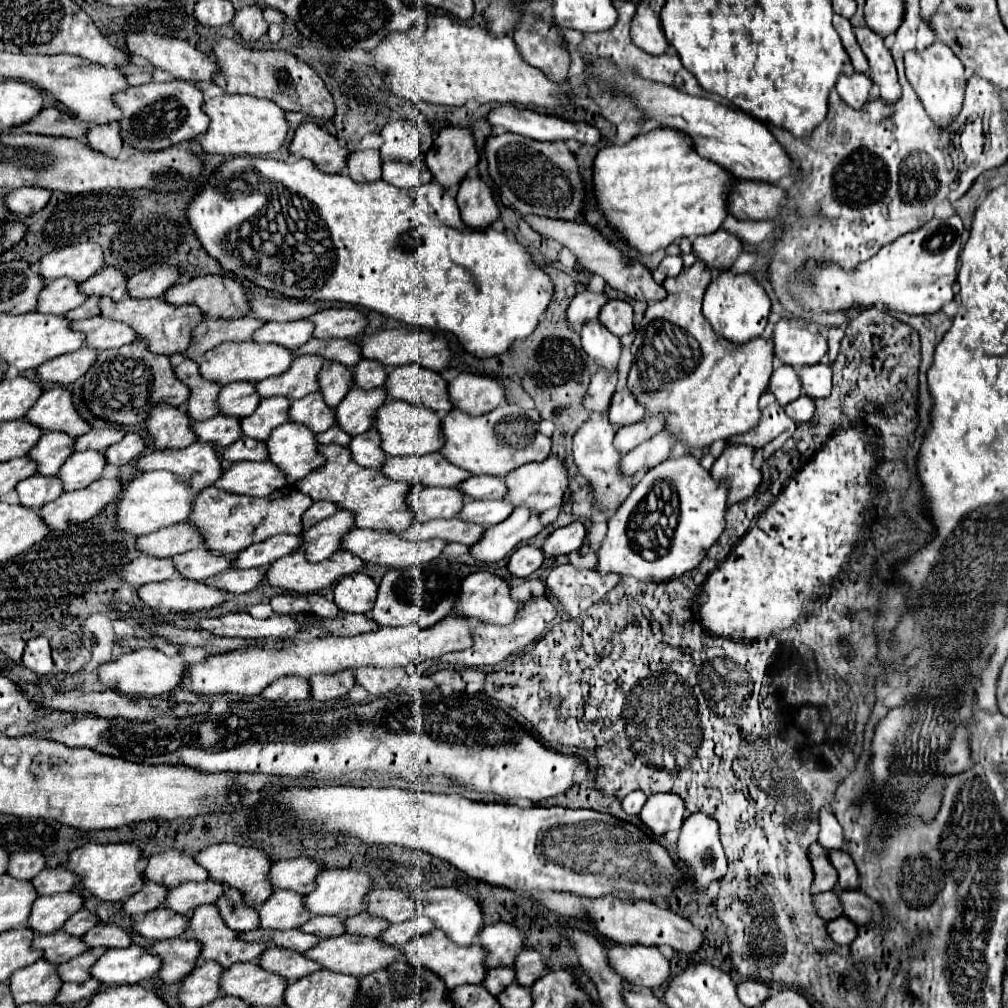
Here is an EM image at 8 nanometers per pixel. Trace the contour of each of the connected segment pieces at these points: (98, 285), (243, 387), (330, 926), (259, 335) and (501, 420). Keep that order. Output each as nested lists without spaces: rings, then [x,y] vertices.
[[[102,269],[94,277],[80,283],[80,289],[86,297],[104,297],[108,295],[112,301],[120,301],[126,295],[126,277],[118,269]]]
[[[230,383],[218,395],[218,411],[228,417],[248,417],[258,407],[260,397],[254,383]]]
[[[312,917],[302,925],[304,933],[314,933],[318,937],[338,937],[344,933],[344,925],[338,917]]]
[[[290,321],[290,323],[266,323],[262,329],[254,331],[252,341],[258,343],[276,343],[286,349],[296,349],[312,337],[314,325],[310,321]]]
[[[512,403],[500,405],[498,409],[480,417],[452,409],[442,421],[442,433],[446,441],[440,453],[446,457],[446,461],[472,475],[506,477],[512,469],[526,463],[544,461],[550,455],[550,437],[544,437],[538,431],[538,423],[540,415],[534,409],[524,411]]]

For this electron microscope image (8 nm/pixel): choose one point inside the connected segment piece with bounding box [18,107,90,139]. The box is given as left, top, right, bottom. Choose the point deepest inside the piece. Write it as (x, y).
(52, 122)

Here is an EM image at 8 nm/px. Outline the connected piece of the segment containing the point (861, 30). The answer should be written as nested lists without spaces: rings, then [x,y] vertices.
[[[856,27],[854,33],[856,33],[856,39],[858,39],[868,63],[870,63],[868,77],[880,87],[880,99],[886,105],[896,103],[902,95],[902,89],[898,83],[894,59],[890,55],[890,51],[884,47],[882,37],[874,35],[868,27]]]

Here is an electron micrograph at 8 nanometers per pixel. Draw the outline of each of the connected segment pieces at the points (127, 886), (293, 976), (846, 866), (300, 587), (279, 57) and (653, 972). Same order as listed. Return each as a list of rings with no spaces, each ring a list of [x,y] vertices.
[[[90,843],[84,847],[74,849],[68,855],[66,869],[78,875],[78,885],[98,897],[100,901],[126,901],[134,893],[138,893],[144,885],[144,877],[138,871],[140,863],[140,847],[134,843],[108,843],[108,845],[98,845]]]
[[[274,945],[264,949],[264,953],[260,957],[260,965],[264,969],[268,969],[270,973],[286,977],[288,981],[296,981],[296,979],[306,977],[306,975],[320,969],[314,961],[306,959],[302,953],[288,951],[288,949],[282,949],[282,947],[274,947]]]
[[[830,849],[828,857],[830,857],[830,865],[838,873],[838,887],[840,889],[858,889],[858,871],[856,871],[850,855],[842,849]]]
[[[294,551],[294,553],[290,553],[290,555],[280,557],[278,561],[274,561],[274,563],[266,569],[264,579],[266,579],[266,583],[268,583],[270,587],[278,587],[278,589],[282,589],[282,591],[286,591],[286,593],[306,595],[306,593],[322,591],[322,589],[330,587],[334,581],[338,581],[338,579],[342,579],[342,577],[346,577],[346,575],[352,575],[352,573],[356,573],[356,571],[362,571],[362,567],[364,567],[364,563],[362,563],[358,557],[354,557],[352,553],[348,553],[348,551],[336,551],[332,557],[328,557],[328,559],[320,561],[320,563],[308,563],[306,557],[304,557],[304,553]]]
[[[220,39],[214,43],[214,55],[222,73],[214,77],[214,83],[226,93],[266,97],[284,111],[300,111],[304,115],[330,121],[334,119],[334,101],[324,81],[306,65],[298,63],[292,53],[286,51],[252,51],[244,49],[232,39]]]
[[[604,945],[612,969],[618,969],[630,985],[634,987],[658,987],[670,977],[670,961],[656,949],[646,945]]]

